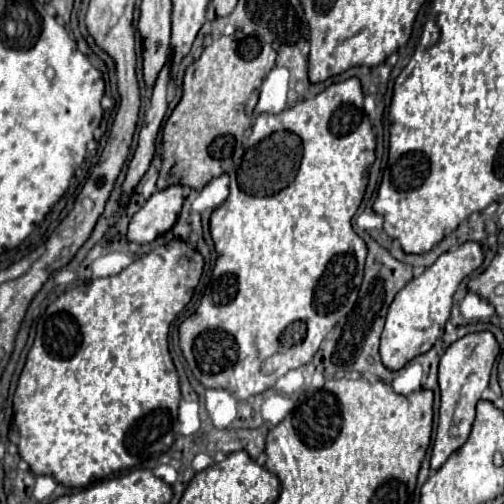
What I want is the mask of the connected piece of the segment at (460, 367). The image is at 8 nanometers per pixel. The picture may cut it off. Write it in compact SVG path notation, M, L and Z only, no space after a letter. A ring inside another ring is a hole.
M490 331L464 335L462 339L454 341L444 351L444 355L440 359L440 373L438 373L440 419L438 419L438 433L436 433L432 459L430 459L432 469L438 469L440 465L444 465L444 461L466 443L466 439L470 435L470 427L474 423L476 403L480 401L482 391L488 387L490 371L492 371L498 351L500 351L500 345Z

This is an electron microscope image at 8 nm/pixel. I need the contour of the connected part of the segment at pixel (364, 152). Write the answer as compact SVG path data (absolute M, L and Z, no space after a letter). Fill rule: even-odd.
M350 77L346 81L332 83L328 89L318 93L314 99L304 99L304 101L294 103L292 107L288 107L286 111L282 111L278 115L260 113L256 117L256 123L252 127L252 135L248 139L248 149L242 157L242 171L238 169L238 175L242 173L242 183L238 181L238 187L230 189L226 203L222 203L210 217L210 233L212 233L216 253L218 253L218 261L216 261L214 275L212 275L214 281L210 285L210 295L204 295L196 313L190 315L180 325L182 353L188 361L190 371L204 387L228 389L238 401L246 401L250 395L264 393L266 389L274 387L274 383L282 375L306 365L314 357L314 353L318 351L326 333L354 307L356 297L358 297L358 289L362 285L366 243L354 233L352 217L354 217L354 213L364 197L364 191L368 185L368 173L370 173L370 167L376 159L376 139L362 103L364 103L364 93L362 93L360 81L356 77Z

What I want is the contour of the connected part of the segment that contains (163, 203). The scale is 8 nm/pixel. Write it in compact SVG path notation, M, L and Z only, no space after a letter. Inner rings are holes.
M170 185L162 191L156 191L144 207L132 217L128 225L128 241L134 243L152 243L156 237L172 229L176 223L184 197L180 185Z

